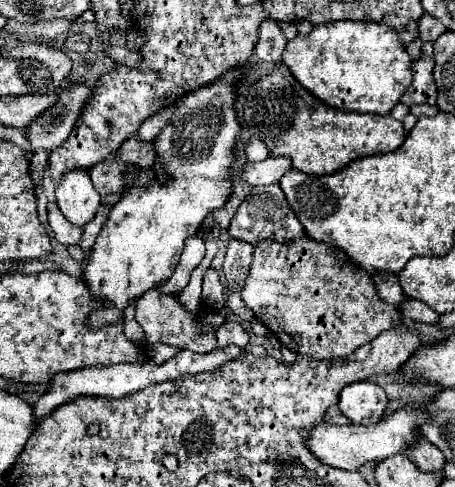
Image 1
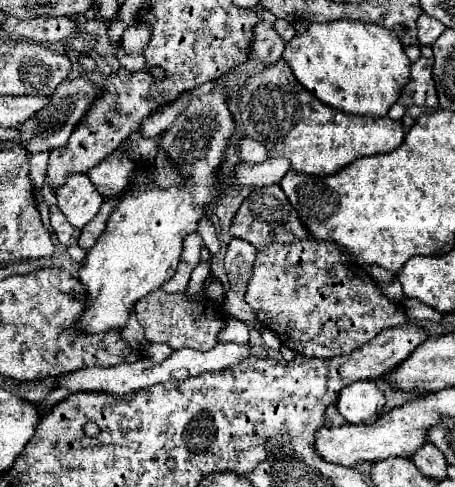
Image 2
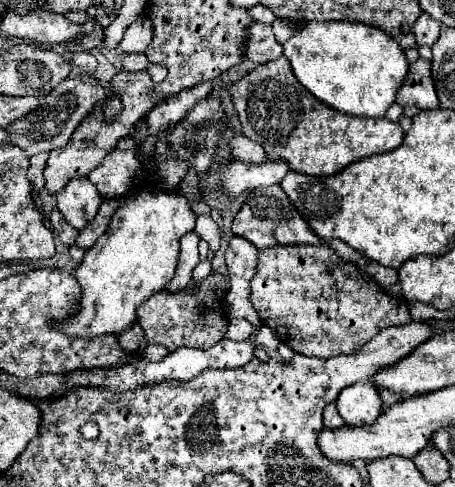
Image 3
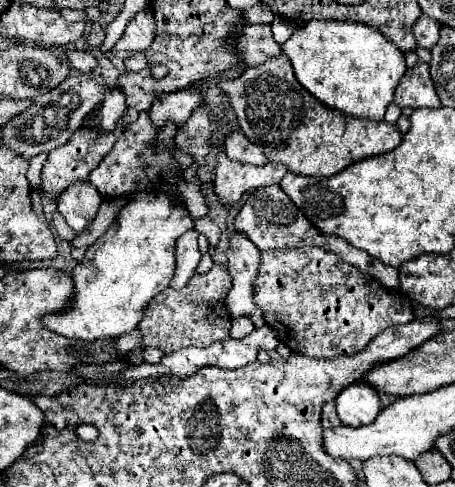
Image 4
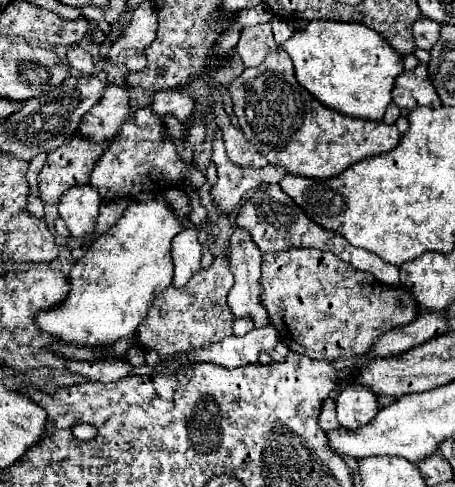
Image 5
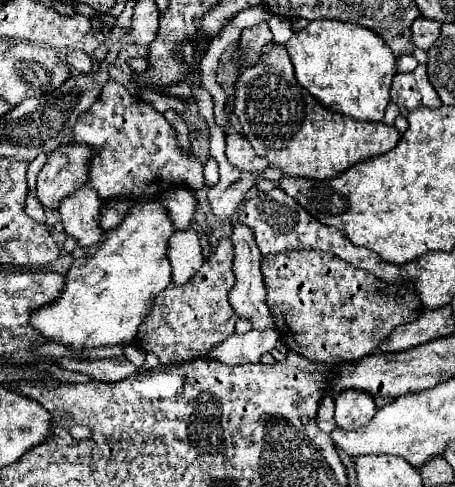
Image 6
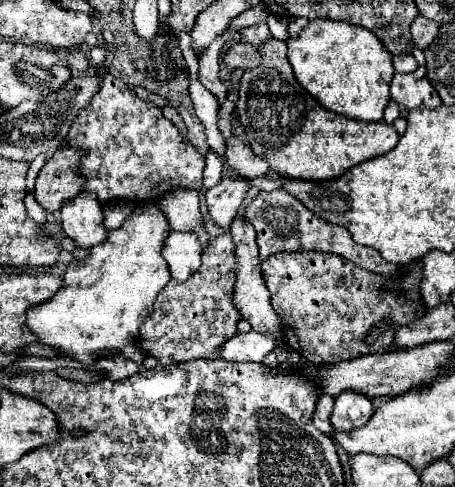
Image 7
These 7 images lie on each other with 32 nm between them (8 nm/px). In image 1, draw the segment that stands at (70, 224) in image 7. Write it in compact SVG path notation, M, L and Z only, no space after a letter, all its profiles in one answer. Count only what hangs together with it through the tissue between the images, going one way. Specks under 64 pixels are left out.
M74 170L64 174L56 188L56 204L72 224L88 224L100 208L100 194L94 190L88 172Z

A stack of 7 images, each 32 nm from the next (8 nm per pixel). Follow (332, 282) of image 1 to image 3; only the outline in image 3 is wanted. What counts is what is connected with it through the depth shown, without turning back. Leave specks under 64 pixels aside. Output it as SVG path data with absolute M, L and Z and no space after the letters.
M294 244L260 250L256 274L250 282L250 302L260 314L262 324L272 328L282 344L298 354L316 358L334 358L356 352L380 330L412 320L404 298L398 300L388 296L374 278L360 272L354 264L344 262L328 244Z

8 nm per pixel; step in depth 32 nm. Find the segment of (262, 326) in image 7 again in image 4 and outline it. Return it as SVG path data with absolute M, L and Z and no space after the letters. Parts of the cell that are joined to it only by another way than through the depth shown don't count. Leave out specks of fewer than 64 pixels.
M238 232L232 234L228 246L228 272L232 276L232 288L224 300L232 318L246 316L256 328L264 324L260 308L252 304L252 280L256 278L256 268L260 266L260 250Z

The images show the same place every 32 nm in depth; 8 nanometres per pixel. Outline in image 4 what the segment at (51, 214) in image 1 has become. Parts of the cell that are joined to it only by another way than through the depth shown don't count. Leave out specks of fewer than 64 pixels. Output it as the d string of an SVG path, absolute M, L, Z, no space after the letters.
M54 212L52 224L56 226L56 232L58 232L58 236L60 236L64 242L72 242L72 240L76 238L76 232L66 224L66 220L60 216L60 212Z

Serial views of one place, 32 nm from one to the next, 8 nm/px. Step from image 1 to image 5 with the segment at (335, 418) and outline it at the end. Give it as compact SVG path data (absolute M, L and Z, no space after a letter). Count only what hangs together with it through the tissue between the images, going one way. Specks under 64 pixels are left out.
M326 400L324 402L324 408L322 408L322 414L320 414L320 426L322 430L334 430L338 428L338 420L336 420L336 408L334 408L334 400Z

